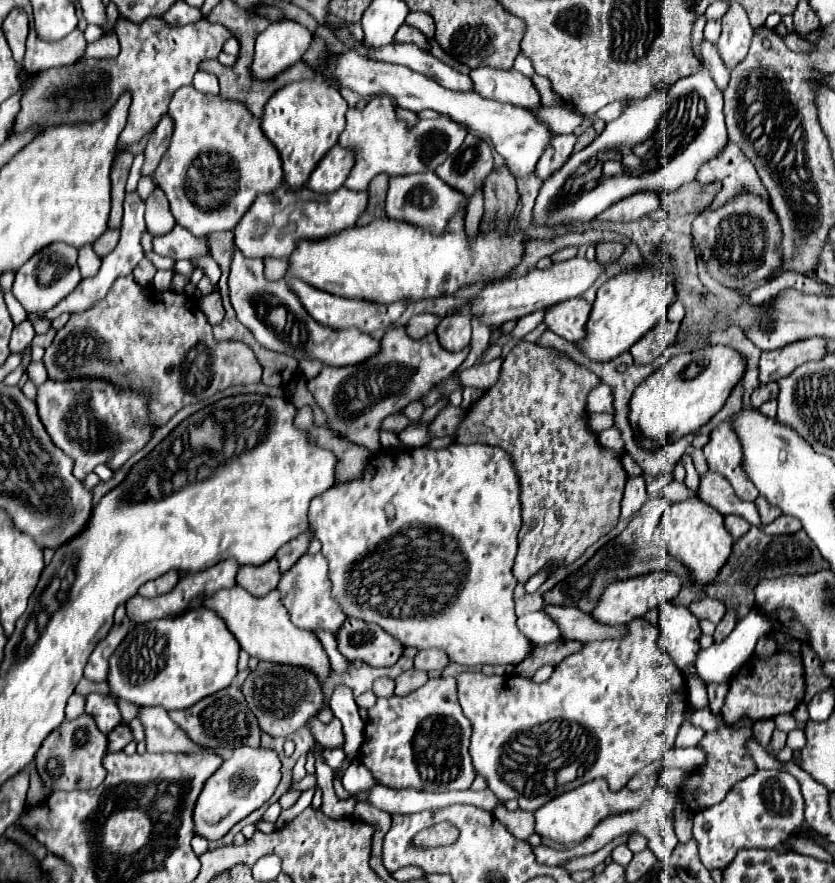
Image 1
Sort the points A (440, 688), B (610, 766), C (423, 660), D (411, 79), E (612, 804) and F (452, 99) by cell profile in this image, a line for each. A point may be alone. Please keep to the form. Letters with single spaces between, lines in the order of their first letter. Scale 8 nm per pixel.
A
B
C
D F
E

